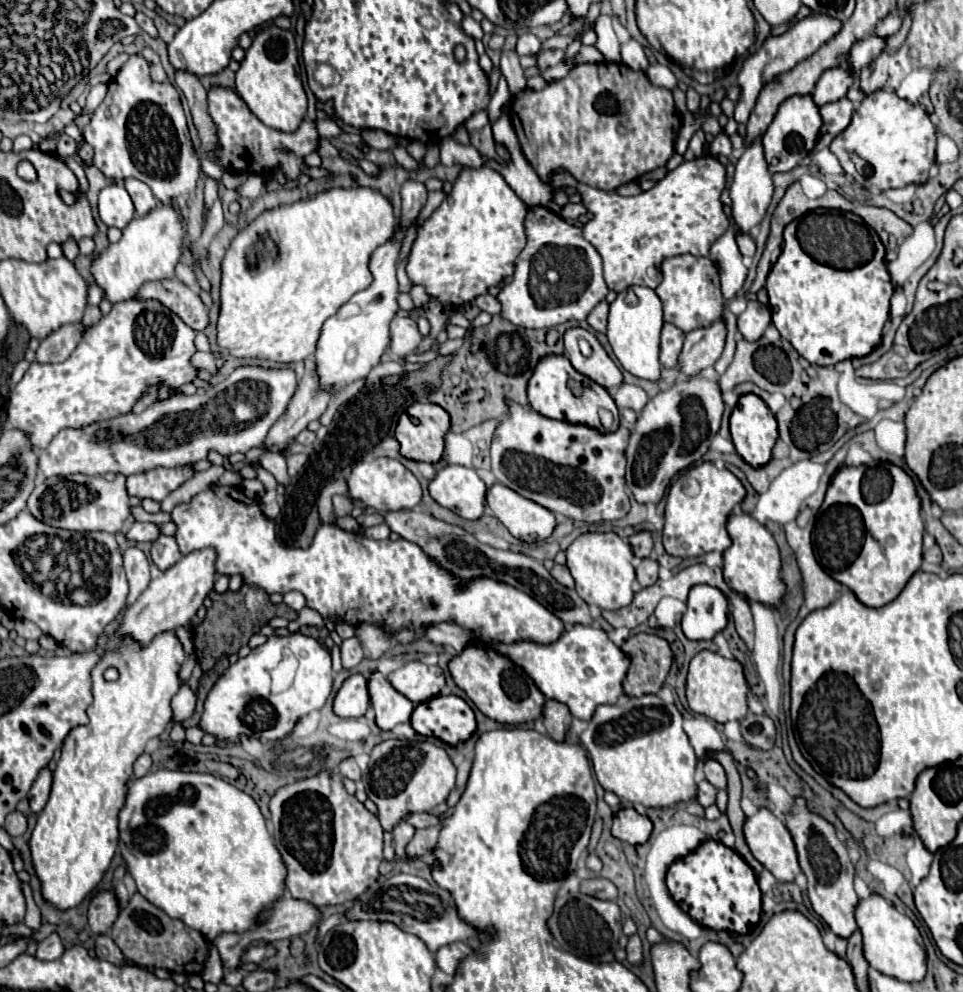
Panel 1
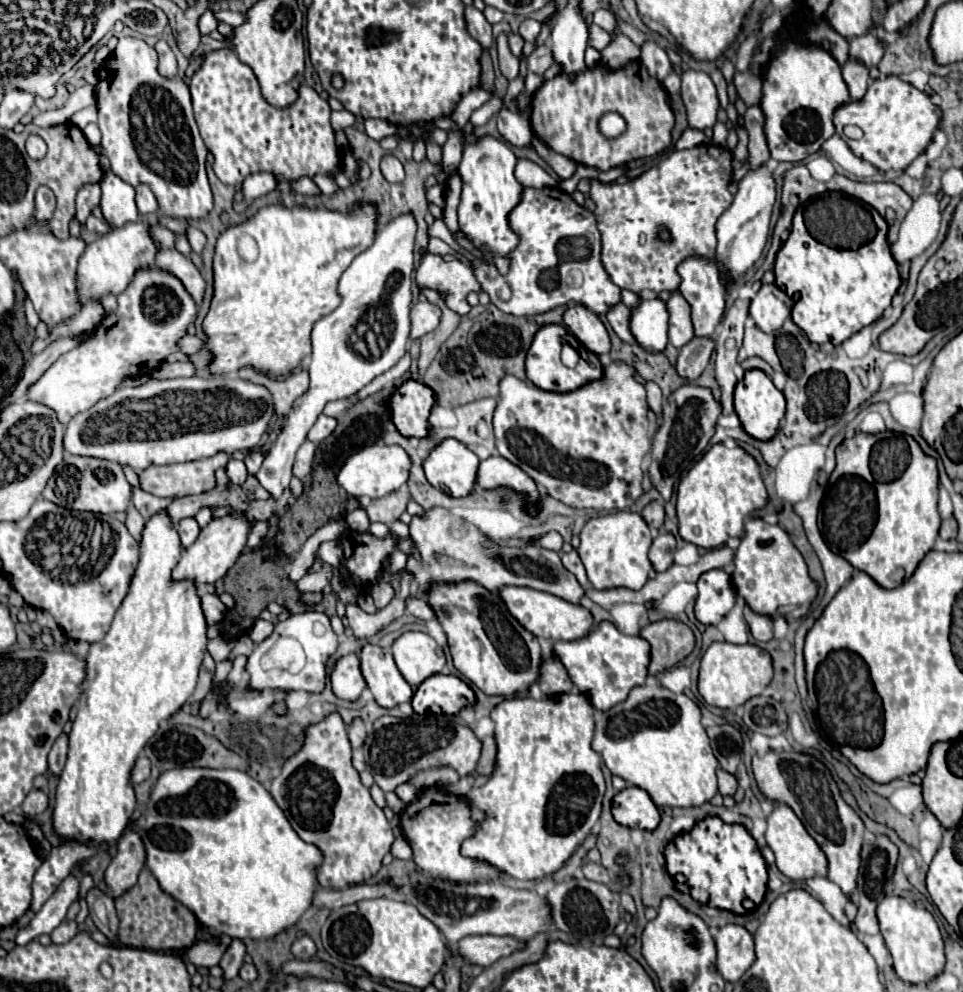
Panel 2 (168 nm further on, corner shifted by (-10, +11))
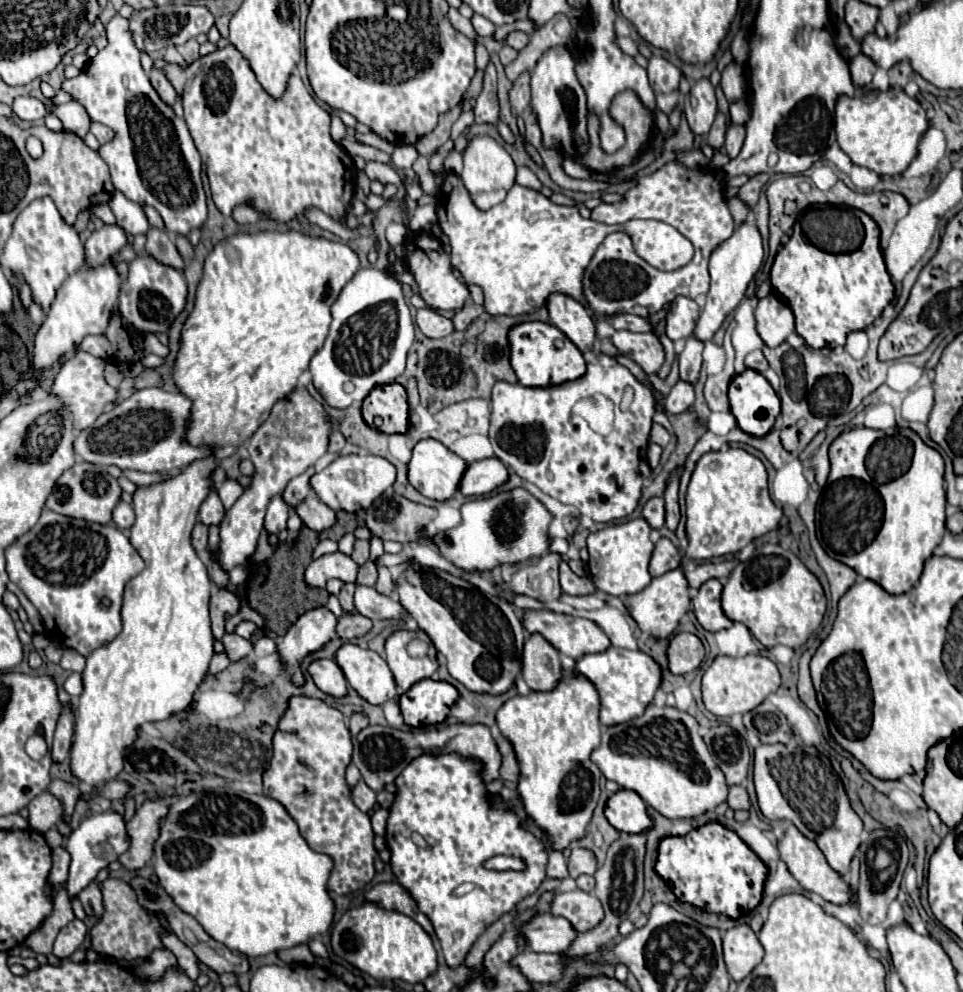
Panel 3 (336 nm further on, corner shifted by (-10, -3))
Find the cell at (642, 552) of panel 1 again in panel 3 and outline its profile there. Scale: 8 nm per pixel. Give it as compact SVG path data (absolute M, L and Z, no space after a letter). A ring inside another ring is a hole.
M656 496L656 498L650 498L644 508L642 508L642 514L644 518L648 520L648 524L652 528L662 528L664 526L664 498L662 496Z

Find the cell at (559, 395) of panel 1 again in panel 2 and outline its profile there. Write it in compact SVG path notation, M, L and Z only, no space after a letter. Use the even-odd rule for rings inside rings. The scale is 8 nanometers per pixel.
M544 326L534 336L534 342L530 346L530 354L526 356L526 374L528 374L528 380L532 380L532 384L538 386L540 390L560 392L560 394L574 392L574 390L586 386L594 380L600 380L604 376L604 368L602 368L598 356L594 356L594 354L588 354L588 362L580 358L580 364L576 364L576 368L566 368L560 362L560 350L562 350L566 334L568 334L568 330L562 326Z

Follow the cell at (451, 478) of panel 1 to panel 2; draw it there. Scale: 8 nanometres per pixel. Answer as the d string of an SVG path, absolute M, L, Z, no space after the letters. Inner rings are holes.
M444 440L424 460L428 482L454 498L464 498L474 492L480 458L458 440Z

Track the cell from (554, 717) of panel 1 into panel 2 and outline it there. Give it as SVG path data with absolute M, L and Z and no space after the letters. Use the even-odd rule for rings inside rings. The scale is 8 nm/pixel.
M548 656L542 662L538 686L546 696L554 696L554 698L560 694L568 694L574 688L574 684L570 682L570 678L566 674L566 668L558 662L556 656Z

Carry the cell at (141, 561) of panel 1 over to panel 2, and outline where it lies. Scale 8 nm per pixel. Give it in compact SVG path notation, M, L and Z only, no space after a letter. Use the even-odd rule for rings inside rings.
M130 506L128 510L128 518L126 518L126 528L128 532L134 536L136 542L142 542L142 530L144 530L144 520L138 514L138 510L134 506Z

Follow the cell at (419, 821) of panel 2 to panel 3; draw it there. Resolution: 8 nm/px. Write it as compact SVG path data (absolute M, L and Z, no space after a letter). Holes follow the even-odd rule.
M456 752L422 754L414 758L394 780L396 794L394 794L394 804L388 810L390 816L386 822L386 844L390 850L392 872L398 878L398 882L406 888L406 892L416 900L418 910L430 918L436 930L436 938L440 940L444 960L450 966L462 964L474 940L486 930L486 926L496 922L502 914L512 912L516 904L522 898L534 894L546 878L548 852L544 842L526 826L522 826L522 820L506 804L498 804L494 798L488 796L486 782L482 780L482 770L484 766L480 760L464 758ZM412 832L418 832L428 844L428 848L416 846L412 840ZM498 854L516 856L524 862L526 868L520 872L516 870L498 872L484 868L484 862ZM462 882L472 882L480 888L464 896L452 896L452 890Z

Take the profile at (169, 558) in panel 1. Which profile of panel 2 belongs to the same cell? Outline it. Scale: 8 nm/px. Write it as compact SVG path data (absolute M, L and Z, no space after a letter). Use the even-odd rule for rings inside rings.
M184 518L182 522L178 522L176 530L178 530L178 536L180 536L182 548L192 546L194 540L198 538L198 534L200 534L200 528L198 528L198 524L196 524L194 518Z

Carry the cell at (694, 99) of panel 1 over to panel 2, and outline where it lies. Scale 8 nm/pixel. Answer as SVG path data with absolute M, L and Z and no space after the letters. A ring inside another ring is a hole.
M686 70L682 74L682 100L688 110L688 124L694 130L712 128L720 108L716 86L706 72Z

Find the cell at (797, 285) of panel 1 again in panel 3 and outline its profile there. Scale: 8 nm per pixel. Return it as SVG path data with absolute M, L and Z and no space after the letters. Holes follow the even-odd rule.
M864 226L864 240L858 250L854 252L844 252L844 254L830 254L822 252L814 244L810 244L802 232L794 232L780 248L780 252L774 258L772 270L770 270L770 280L774 290L790 304L794 316L796 316L796 332L810 344L812 348L836 348L844 346L848 332L854 330L864 330L870 326L884 310L886 304L894 298L894 284L890 280L890 274L886 272L882 250L880 250L880 230L878 226Z

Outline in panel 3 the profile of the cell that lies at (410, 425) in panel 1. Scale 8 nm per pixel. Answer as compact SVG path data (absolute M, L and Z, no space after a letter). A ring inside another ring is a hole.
M396 382L372 388L372 392L362 402L362 418L370 428L374 422L374 426L386 434L406 432L408 430L406 390Z

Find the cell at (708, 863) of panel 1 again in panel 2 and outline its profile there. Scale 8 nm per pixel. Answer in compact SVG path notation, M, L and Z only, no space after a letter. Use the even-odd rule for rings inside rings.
M704 818L690 832L676 836L664 850L666 868L670 876L684 874L688 878L688 894L706 906L730 910L734 914L746 914L742 902L750 898L754 904L762 904L768 890L766 862L742 824L724 824L720 818Z

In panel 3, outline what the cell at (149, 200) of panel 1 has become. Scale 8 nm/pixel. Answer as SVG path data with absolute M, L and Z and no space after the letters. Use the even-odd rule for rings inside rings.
M114 192L110 198L110 208L116 216L116 224L128 234L128 236L136 236L136 234L146 234L150 224L146 220L146 214L142 212L140 204L128 200L122 192Z

